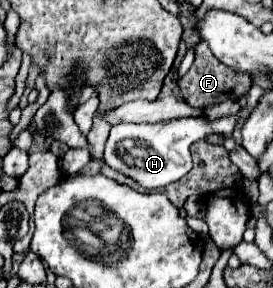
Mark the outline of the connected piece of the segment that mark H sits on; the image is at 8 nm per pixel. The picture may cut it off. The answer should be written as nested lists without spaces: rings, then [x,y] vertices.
[[[240,112],[216,120],[198,116],[198,118],[164,120],[154,124],[116,124],[112,126],[110,138],[106,142],[104,160],[110,168],[138,180],[140,186],[144,188],[164,188],[172,182],[178,182],[192,169],[193,161],[189,155],[189,148],[194,140],[206,138],[210,134],[232,136],[238,124],[240,124]]]

